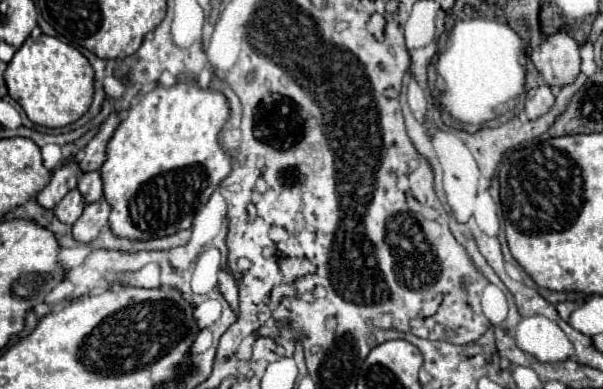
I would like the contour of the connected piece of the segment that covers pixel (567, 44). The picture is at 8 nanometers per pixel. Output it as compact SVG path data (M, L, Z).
M557 32L543 40L539 48L531 52L531 62L543 76L543 82L551 88L563 88L573 84L581 72L581 56L577 42L567 32Z

